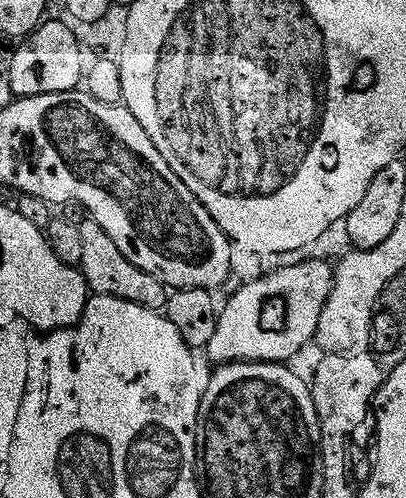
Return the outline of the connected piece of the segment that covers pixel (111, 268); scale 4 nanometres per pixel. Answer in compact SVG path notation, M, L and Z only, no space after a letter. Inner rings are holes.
M93 221L83 222L80 226L80 241L84 241L84 257L81 272L86 277L86 286L96 295L111 295L120 297L124 301L132 301L141 307L161 312L166 306L168 288L156 277L144 273L144 269L136 269L120 249L116 249L116 241L100 229L100 225Z

